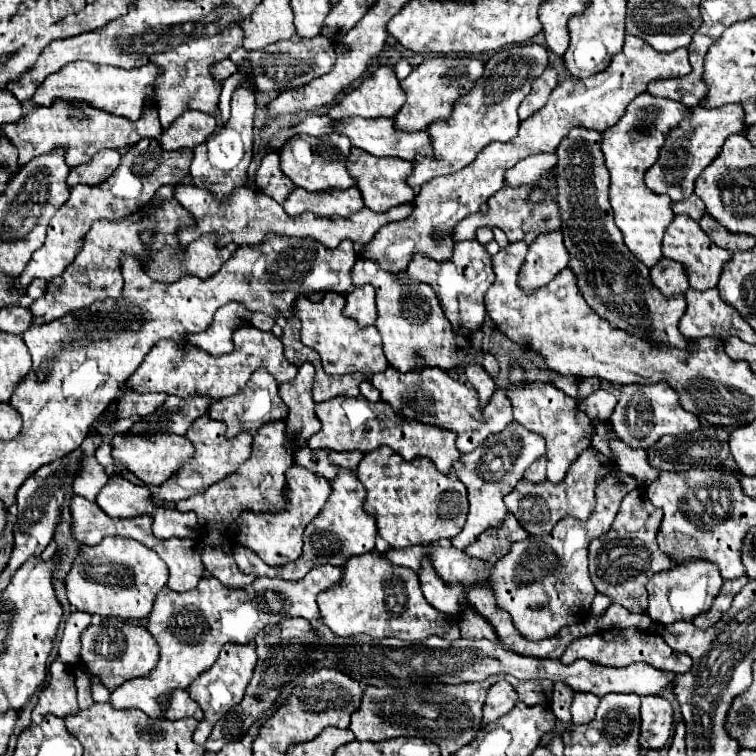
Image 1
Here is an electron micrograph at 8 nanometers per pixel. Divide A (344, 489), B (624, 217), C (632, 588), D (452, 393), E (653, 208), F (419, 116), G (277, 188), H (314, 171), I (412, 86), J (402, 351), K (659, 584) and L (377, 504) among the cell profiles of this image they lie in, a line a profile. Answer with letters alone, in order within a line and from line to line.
A
B E
C
D
F I
G
H
J
K
L

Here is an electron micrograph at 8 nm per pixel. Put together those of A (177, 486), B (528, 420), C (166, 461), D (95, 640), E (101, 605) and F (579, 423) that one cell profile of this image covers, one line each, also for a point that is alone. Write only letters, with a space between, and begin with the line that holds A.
A
B F
C
D
E

